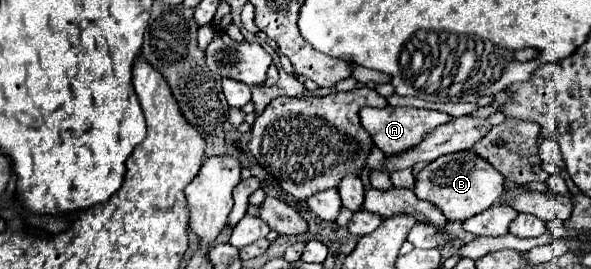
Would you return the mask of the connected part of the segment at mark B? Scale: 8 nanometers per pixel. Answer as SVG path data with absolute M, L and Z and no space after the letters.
M462 150L454 154L446 154L442 158L436 158L430 162L418 176L414 192L420 200L436 204L442 214L454 222L454 220L468 220L492 204L500 202L500 196L504 192L506 178L484 158L480 158L474 150Z

